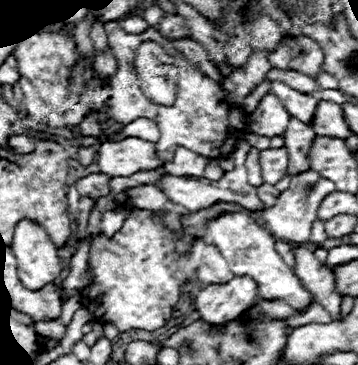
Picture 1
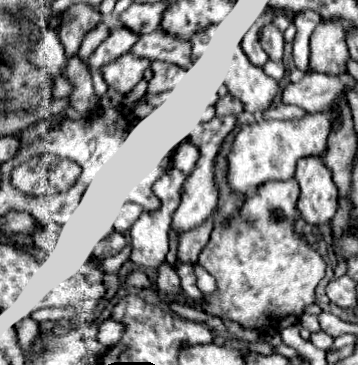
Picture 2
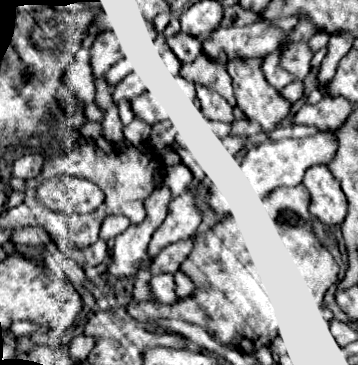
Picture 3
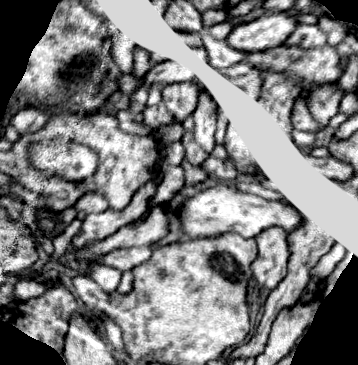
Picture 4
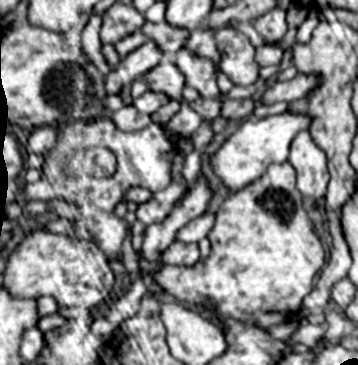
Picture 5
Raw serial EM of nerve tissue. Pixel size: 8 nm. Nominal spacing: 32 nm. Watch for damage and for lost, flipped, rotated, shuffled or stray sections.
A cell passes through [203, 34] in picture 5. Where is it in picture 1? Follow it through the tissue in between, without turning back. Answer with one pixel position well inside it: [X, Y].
[297, 138]

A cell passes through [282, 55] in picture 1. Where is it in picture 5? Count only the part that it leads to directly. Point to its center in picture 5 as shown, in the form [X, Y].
[122, 20]

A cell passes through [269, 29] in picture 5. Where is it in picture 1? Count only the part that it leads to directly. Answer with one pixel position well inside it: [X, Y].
[343, 224]

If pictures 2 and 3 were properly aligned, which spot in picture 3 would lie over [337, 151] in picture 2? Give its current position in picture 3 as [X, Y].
[346, 163]

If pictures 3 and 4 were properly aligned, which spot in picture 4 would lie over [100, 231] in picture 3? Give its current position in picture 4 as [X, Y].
[73, 203]

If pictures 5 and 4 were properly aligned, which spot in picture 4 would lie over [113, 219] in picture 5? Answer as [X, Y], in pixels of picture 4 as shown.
[60, 217]

